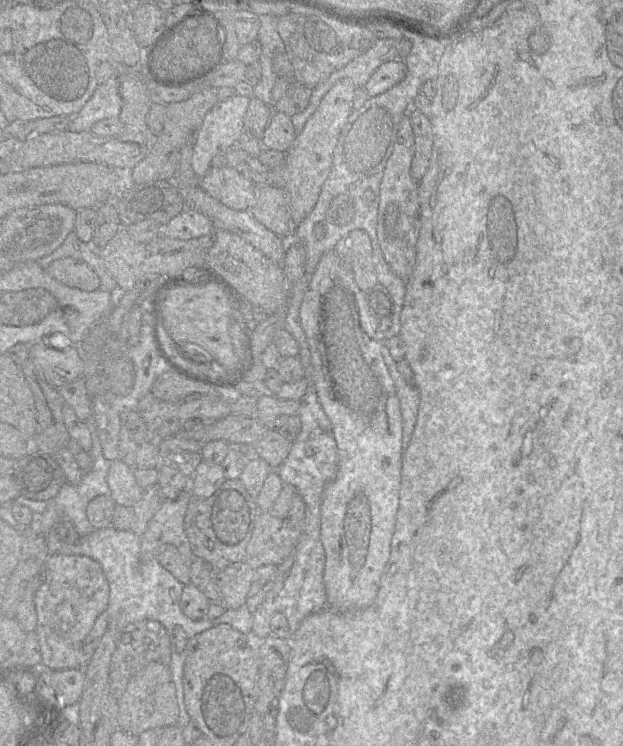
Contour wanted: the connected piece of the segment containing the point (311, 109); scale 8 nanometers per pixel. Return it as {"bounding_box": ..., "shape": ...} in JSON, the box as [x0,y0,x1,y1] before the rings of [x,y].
{"bounding_box":[291,39,400,135],"shape":[[[377,39],[366,52],[332,73],[327,80],[316,85],[312,89],[307,107],[291,117],[296,135],[315,112],[324,95],[339,80],[349,78],[356,88],[364,87],[379,66],[389,61],[400,60],[398,57],[398,42],[394,39]]]}

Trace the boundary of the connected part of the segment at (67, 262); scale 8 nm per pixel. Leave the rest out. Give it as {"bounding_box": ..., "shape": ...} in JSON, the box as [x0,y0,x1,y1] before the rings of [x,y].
{"bounding_box":[47,257,100,291],"shape":[[[64,257],[52,261],[47,272],[60,283],[83,291],[100,289],[100,279],[83,260]]]}

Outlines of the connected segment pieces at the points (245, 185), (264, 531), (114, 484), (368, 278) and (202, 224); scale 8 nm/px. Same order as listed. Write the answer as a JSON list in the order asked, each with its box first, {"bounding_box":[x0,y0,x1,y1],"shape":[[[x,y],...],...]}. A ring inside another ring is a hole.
[{"bounding_box":[199,166,255,211],"shape":[[[229,166],[210,168],[199,187],[234,210],[249,211],[254,204],[255,184]]]},{"bounding_box":[245,484,305,569],"shape":[[[284,484],[279,496],[271,509],[260,512],[246,547],[245,562],[253,569],[267,564],[279,565],[289,555],[294,553],[295,547],[303,531],[305,520],[305,503],[298,490],[290,484]]]},{"bounding_box":[107,459,143,507],"shape":[[[120,459],[112,461],[107,474],[110,495],[116,505],[134,507],[143,489],[137,484],[133,467]]]},{"bounding_box":[333,231,378,293],"shape":[[[350,231],[337,242],[333,251],[350,268],[356,284],[364,293],[378,283],[371,240],[365,231]]]},{"bounding_box":[160,207,214,240],"shape":[[[186,207],[166,225],[160,226],[160,235],[189,240],[213,233],[214,228],[213,222],[207,216]]]}]

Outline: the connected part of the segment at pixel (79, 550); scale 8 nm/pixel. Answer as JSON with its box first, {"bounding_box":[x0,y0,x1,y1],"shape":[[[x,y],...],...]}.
{"bounding_box":[46,526,217,730],"shape":[[[113,526],[97,529],[89,535],[80,537],[75,544],[66,544],[58,536],[55,527],[46,535],[46,545],[52,554],[84,555],[96,560],[102,567],[109,584],[109,604],[107,607],[108,628],[125,629],[134,622],[142,620],[157,620],[167,630],[171,645],[171,662],[169,669],[175,685],[176,700],[179,708],[177,727],[181,730],[191,721],[185,708],[183,693],[183,674],[185,651],[179,652],[176,647],[175,629],[181,626],[187,638],[217,625],[217,620],[191,620],[181,610],[180,599],[185,587],[168,570],[166,570],[158,558],[142,561],[140,554],[141,535],[131,530],[118,530]]]}

